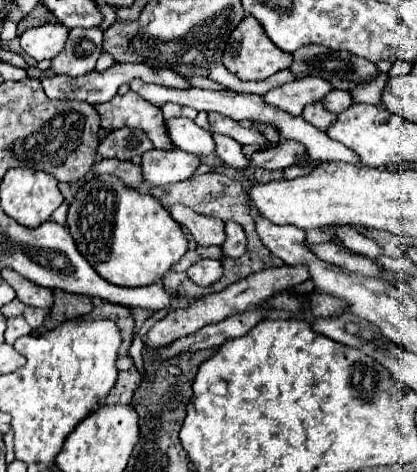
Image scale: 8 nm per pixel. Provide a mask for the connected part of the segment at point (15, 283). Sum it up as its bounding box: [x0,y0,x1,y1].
[1,268,53,310]

